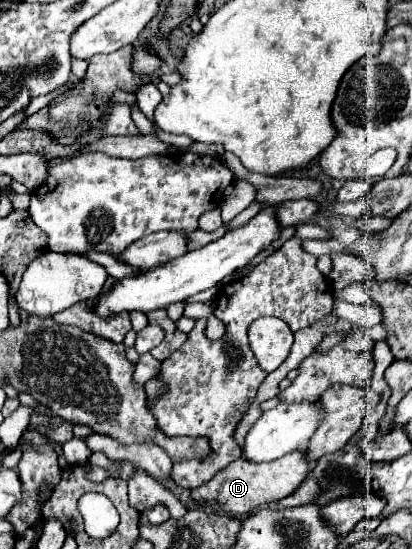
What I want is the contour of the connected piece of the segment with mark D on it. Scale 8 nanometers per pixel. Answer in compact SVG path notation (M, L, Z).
M295 450L275 462L249 462L247 458L237 458L231 462L225 470L217 472L207 484L201 488L191 490L193 502L217 502L225 512L231 512L235 516L247 514L255 508L261 508L265 504L277 502L285 496L289 496L301 482L305 480L305 474L309 474L311 462L305 460L305 450Z

